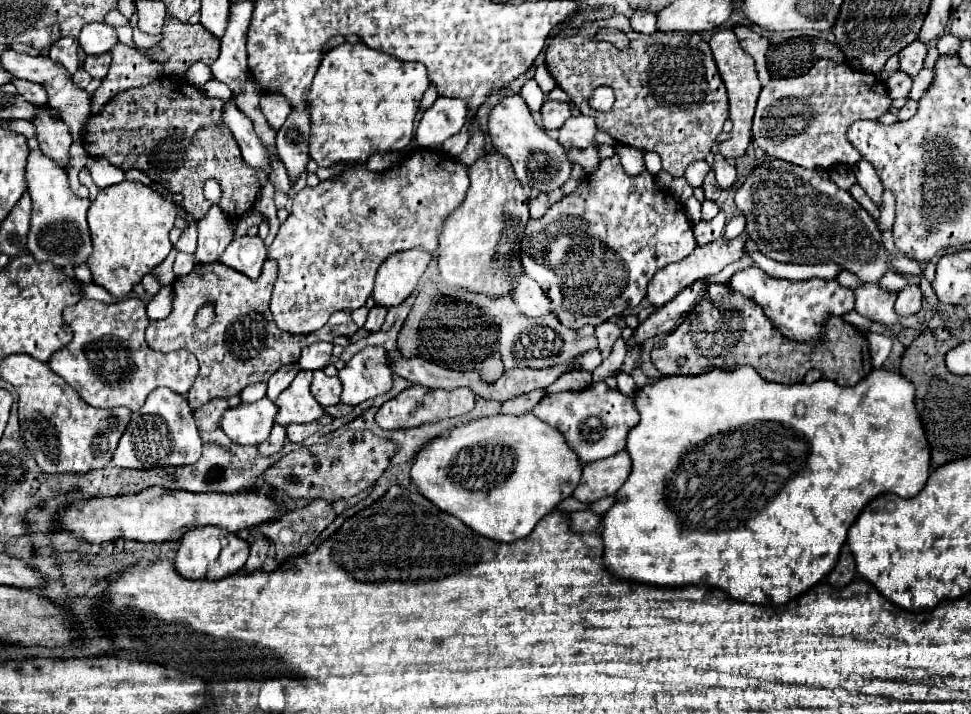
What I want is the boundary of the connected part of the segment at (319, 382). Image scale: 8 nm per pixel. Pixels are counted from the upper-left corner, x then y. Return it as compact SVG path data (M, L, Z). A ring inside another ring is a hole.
M315 370L313 374L313 384L311 384L311 394L315 396L315 400L327 408L331 404L341 402L341 382L339 378L329 378L323 370Z

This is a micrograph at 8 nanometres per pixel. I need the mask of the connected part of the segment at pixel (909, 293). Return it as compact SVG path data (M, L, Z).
M913 280L907 288L903 288L897 294L897 302L895 302L895 312L901 316L909 316L909 314L917 314L923 306L923 294L917 286L917 282Z

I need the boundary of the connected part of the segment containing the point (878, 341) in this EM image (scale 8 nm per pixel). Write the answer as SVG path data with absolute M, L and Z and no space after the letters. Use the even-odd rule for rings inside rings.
M868 333L867 340L869 342L869 352L871 354L871 362L874 369L883 366L891 351L891 339L877 333Z

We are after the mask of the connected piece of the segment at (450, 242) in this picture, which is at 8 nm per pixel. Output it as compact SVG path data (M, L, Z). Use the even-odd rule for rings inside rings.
M487 152L469 166L469 178L471 186L461 208L445 218L439 234L441 278L449 286L461 286L473 292L491 296L509 294L513 274L521 274L519 244L529 220L529 198L503 154Z

